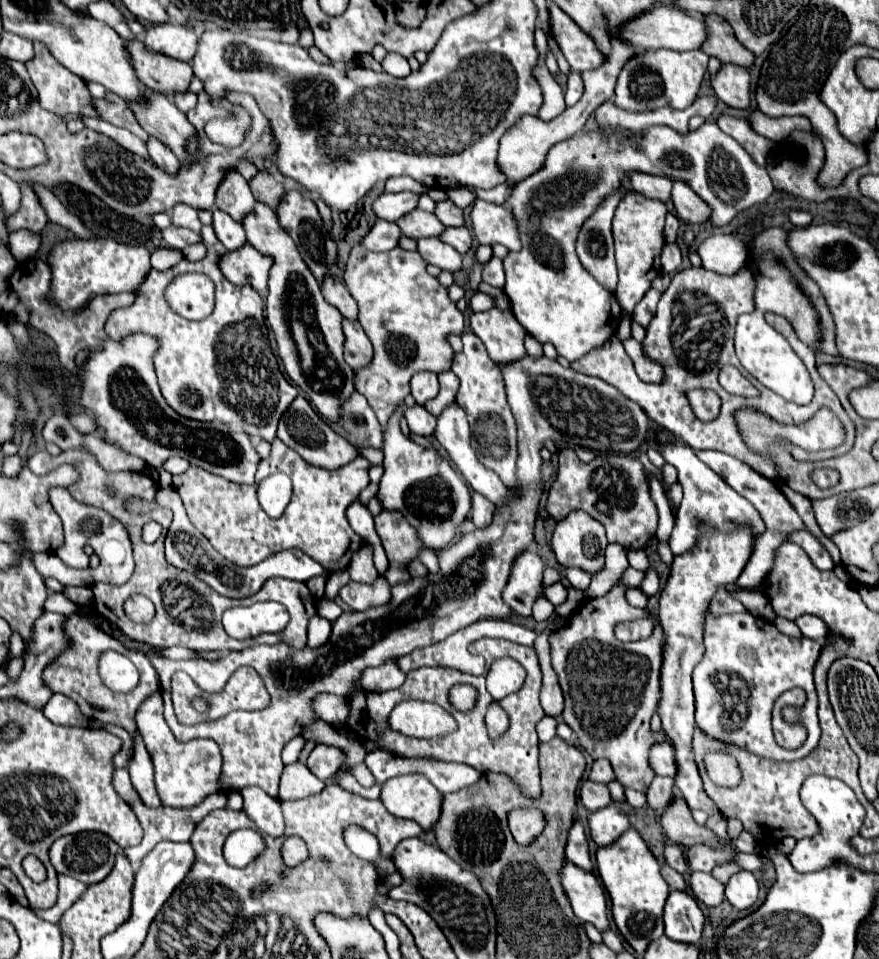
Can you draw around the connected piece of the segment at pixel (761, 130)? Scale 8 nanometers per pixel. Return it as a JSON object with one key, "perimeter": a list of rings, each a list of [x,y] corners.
{"perimeter":[[[758,110],[748,112],[748,122],[758,134],[762,134],[774,142],[788,138],[794,130],[810,130],[808,118],[802,118],[802,116],[772,118],[772,116],[766,116],[764,112],[758,112]]]}

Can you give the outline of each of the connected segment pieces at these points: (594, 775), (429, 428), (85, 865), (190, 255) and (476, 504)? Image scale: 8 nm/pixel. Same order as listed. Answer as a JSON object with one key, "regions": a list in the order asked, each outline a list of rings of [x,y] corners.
{"regions":[[[[596,760],[592,770],[590,770],[590,776],[588,780],[592,782],[598,782],[598,784],[608,784],[610,780],[614,780],[614,772],[612,772],[612,766],[608,760]]],[[[414,404],[414,406],[406,408],[404,418],[406,418],[406,424],[412,434],[416,434],[416,436],[432,436],[434,434],[436,418],[424,406]]],[[[84,832],[76,836],[58,838],[50,848],[50,858],[56,858],[58,874],[72,876],[84,884],[94,884],[98,880],[104,880],[110,874],[118,852],[120,852],[120,846],[114,844],[108,836],[98,834],[98,832]]],[[[192,244],[190,248],[184,250],[184,258],[188,260],[202,260],[206,256],[206,244]]],[[[472,494],[472,522],[480,528],[480,526],[488,526],[494,514],[494,504],[490,500],[486,500],[480,494]]]]}

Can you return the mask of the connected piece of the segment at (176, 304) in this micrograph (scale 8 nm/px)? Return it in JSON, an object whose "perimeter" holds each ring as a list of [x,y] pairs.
{"perimeter":[[[206,274],[176,276],[166,288],[170,308],[188,320],[202,320],[214,310],[214,282]]]}

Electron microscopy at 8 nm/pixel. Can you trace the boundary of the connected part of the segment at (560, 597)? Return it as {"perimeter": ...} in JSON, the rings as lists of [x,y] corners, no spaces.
{"perimeter":[[[556,582],[556,584],[548,586],[544,594],[546,594],[546,598],[548,598],[552,604],[556,604],[556,606],[566,600],[566,588],[564,588],[562,582]]]}

